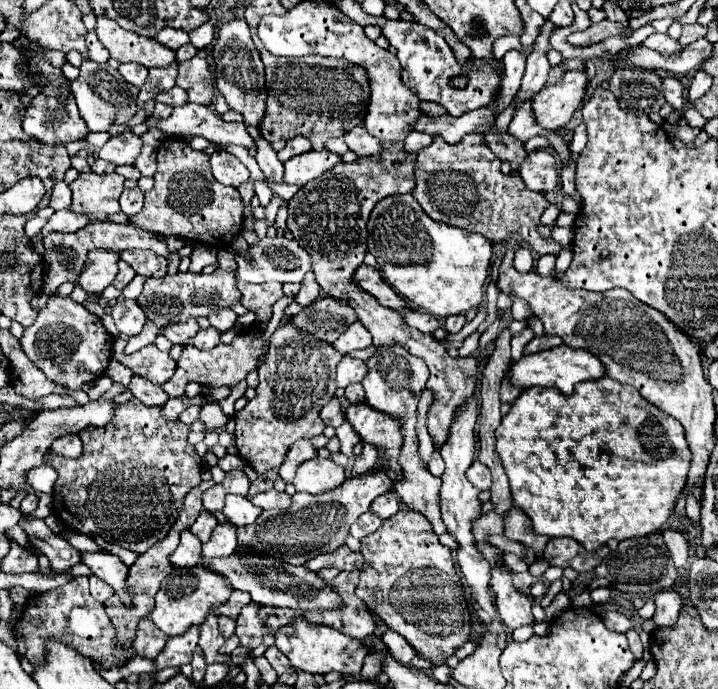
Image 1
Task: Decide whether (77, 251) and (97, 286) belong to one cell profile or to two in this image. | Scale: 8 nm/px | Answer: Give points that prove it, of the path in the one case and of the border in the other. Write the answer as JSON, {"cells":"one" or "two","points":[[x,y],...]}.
{"cells":"two","points":[[76,284],[76,280],[82,273],[89,251],[111,250],[118,251],[120,254]]}

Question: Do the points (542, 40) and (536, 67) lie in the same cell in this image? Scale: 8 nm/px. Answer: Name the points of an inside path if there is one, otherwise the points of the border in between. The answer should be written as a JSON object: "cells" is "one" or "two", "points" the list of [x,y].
{"cells":"one","points":[[537,55]]}

